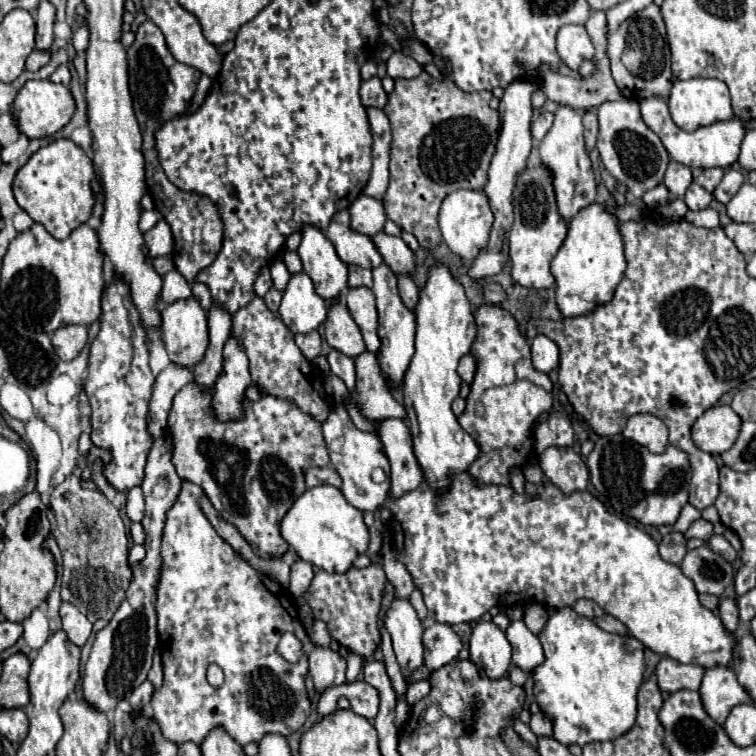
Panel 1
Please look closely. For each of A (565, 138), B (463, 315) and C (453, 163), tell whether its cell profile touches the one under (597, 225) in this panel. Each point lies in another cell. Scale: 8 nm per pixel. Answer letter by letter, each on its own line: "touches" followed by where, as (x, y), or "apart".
A: touches (580, 209)
B: apart
C: apart

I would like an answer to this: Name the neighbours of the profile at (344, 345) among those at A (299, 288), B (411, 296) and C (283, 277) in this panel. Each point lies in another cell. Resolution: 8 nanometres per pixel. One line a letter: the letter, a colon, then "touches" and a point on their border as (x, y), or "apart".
A: touches (326, 316)
B: apart
C: apart

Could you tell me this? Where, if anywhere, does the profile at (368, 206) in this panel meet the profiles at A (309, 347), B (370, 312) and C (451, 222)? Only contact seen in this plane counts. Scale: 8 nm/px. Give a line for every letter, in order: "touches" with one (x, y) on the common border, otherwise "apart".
A: apart
B: apart
C: apart

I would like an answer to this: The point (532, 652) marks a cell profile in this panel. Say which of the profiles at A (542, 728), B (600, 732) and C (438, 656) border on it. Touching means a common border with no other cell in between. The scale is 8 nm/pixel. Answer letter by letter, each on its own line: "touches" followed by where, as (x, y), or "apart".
A: apart
B: touches (544, 655)
C: apart

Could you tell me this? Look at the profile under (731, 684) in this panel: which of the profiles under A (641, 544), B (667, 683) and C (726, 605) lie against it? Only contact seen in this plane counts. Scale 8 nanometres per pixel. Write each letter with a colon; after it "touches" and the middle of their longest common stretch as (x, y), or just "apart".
A: touches (719, 665)
B: touches (702, 680)
C: apart

